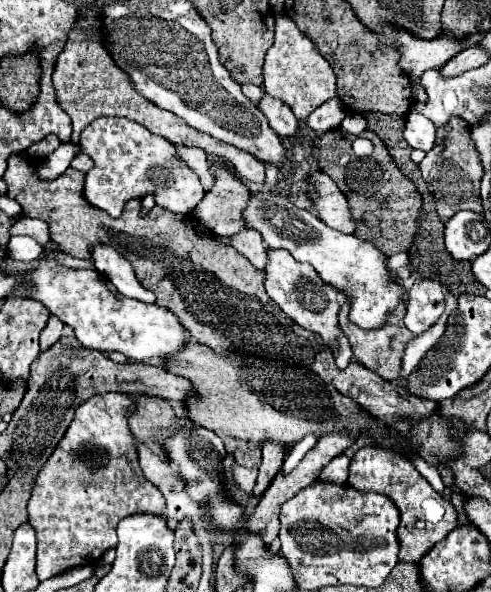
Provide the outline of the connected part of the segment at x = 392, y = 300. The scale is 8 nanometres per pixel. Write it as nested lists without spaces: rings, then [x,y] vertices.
[[[253,192],[243,216],[247,228],[259,230],[269,248],[289,250],[295,260],[311,264],[323,282],[335,286],[337,292],[343,292],[351,304],[349,318],[355,326],[377,330],[377,326],[387,322],[387,316],[395,306],[405,302],[407,290],[391,274],[387,266],[389,256],[385,256],[373,242],[329,228],[315,214],[297,208],[287,196],[277,192]]]

